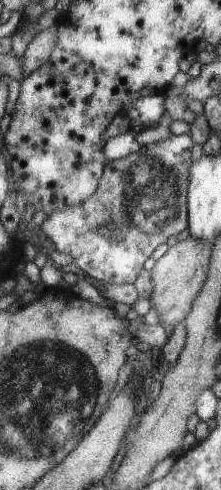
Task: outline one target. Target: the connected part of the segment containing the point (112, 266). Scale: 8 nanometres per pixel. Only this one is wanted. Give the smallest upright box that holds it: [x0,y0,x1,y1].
[42,134,194,284]

